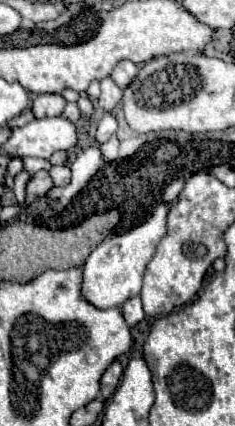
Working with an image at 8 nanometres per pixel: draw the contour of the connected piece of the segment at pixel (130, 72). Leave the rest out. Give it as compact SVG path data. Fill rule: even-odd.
M122 60L122 62L116 64L116 68L112 70L110 76L114 78L114 82L120 88L126 88L136 78L136 74L138 74L138 66L134 62L130 62L130 60Z

